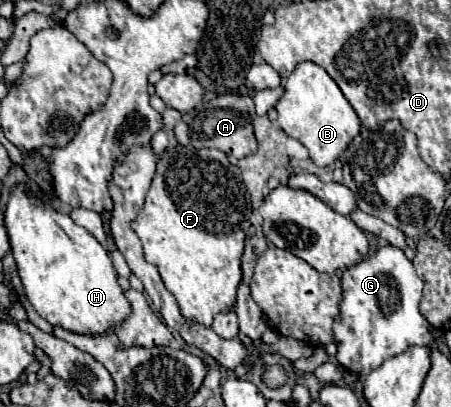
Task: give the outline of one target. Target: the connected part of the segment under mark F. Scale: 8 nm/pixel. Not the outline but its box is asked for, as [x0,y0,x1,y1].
[132,144,250,326]

